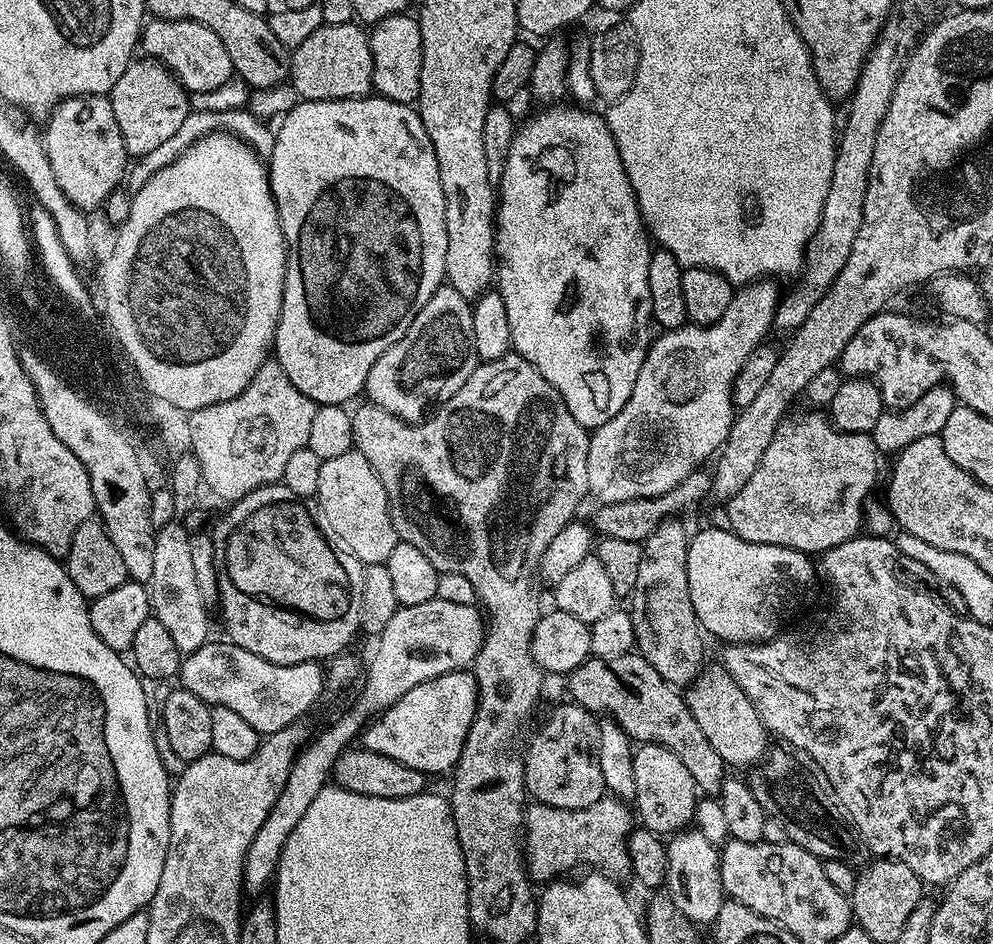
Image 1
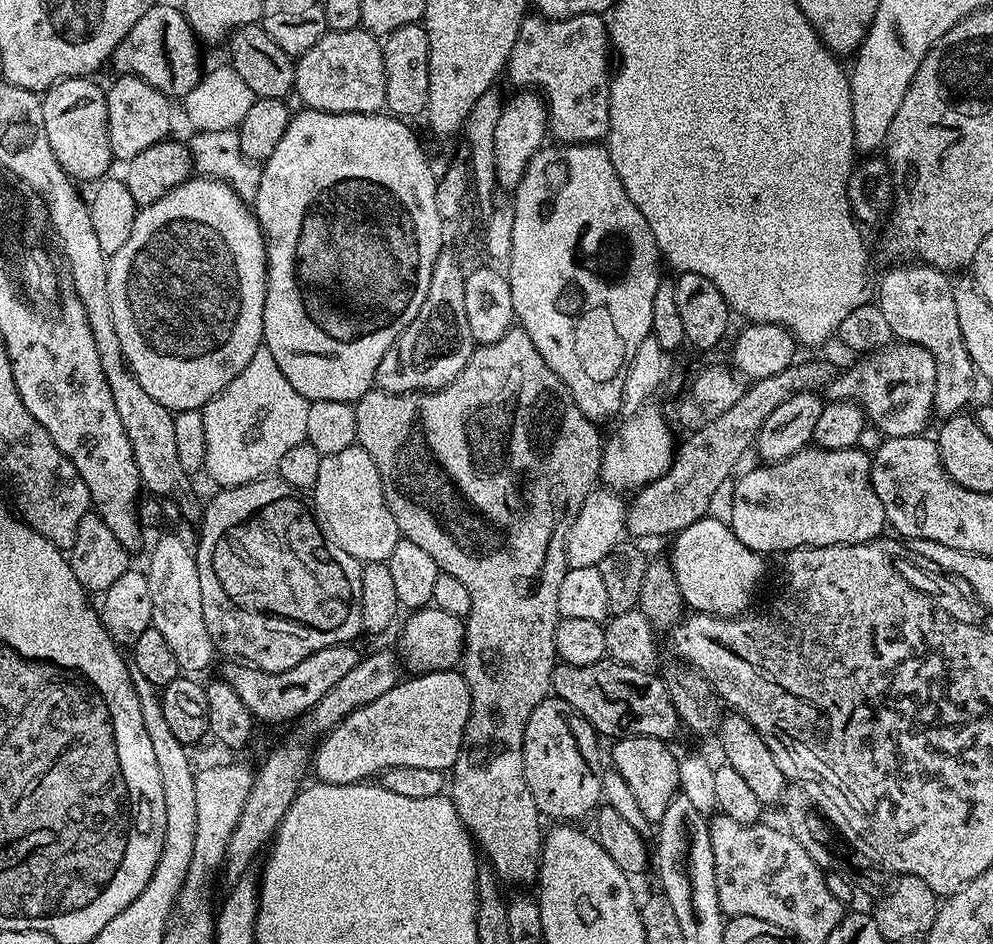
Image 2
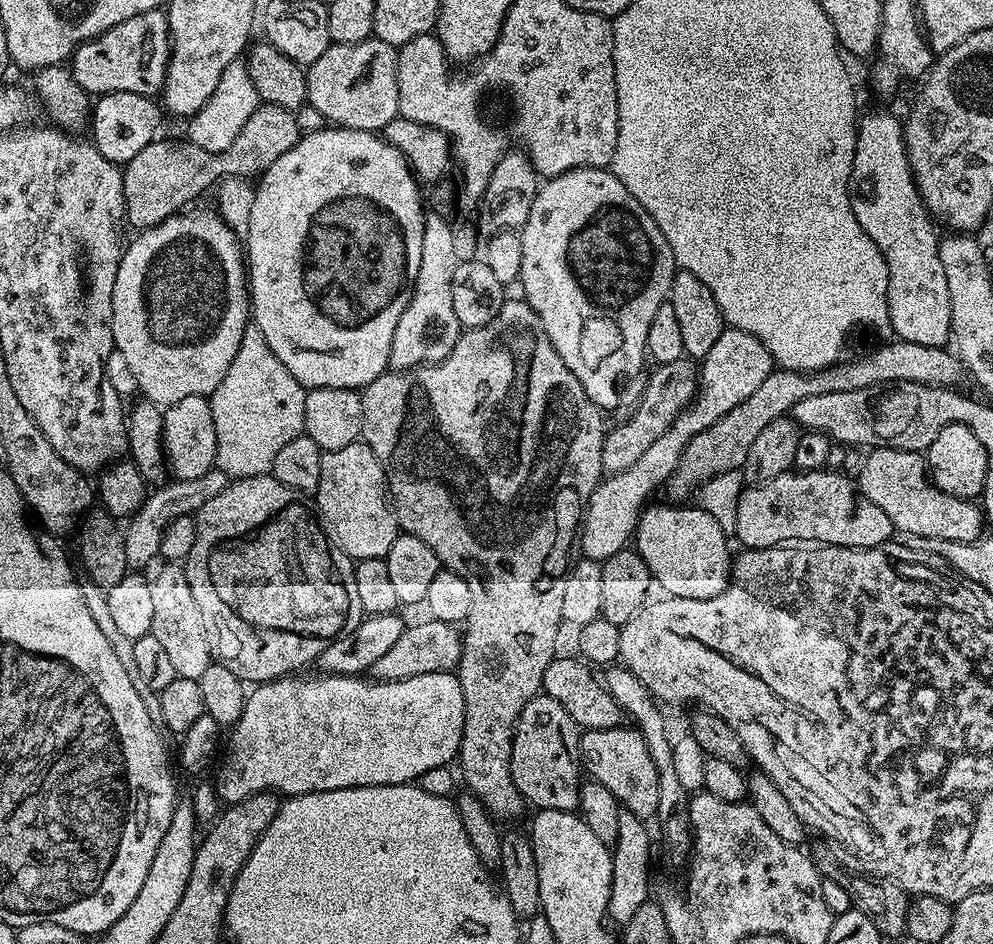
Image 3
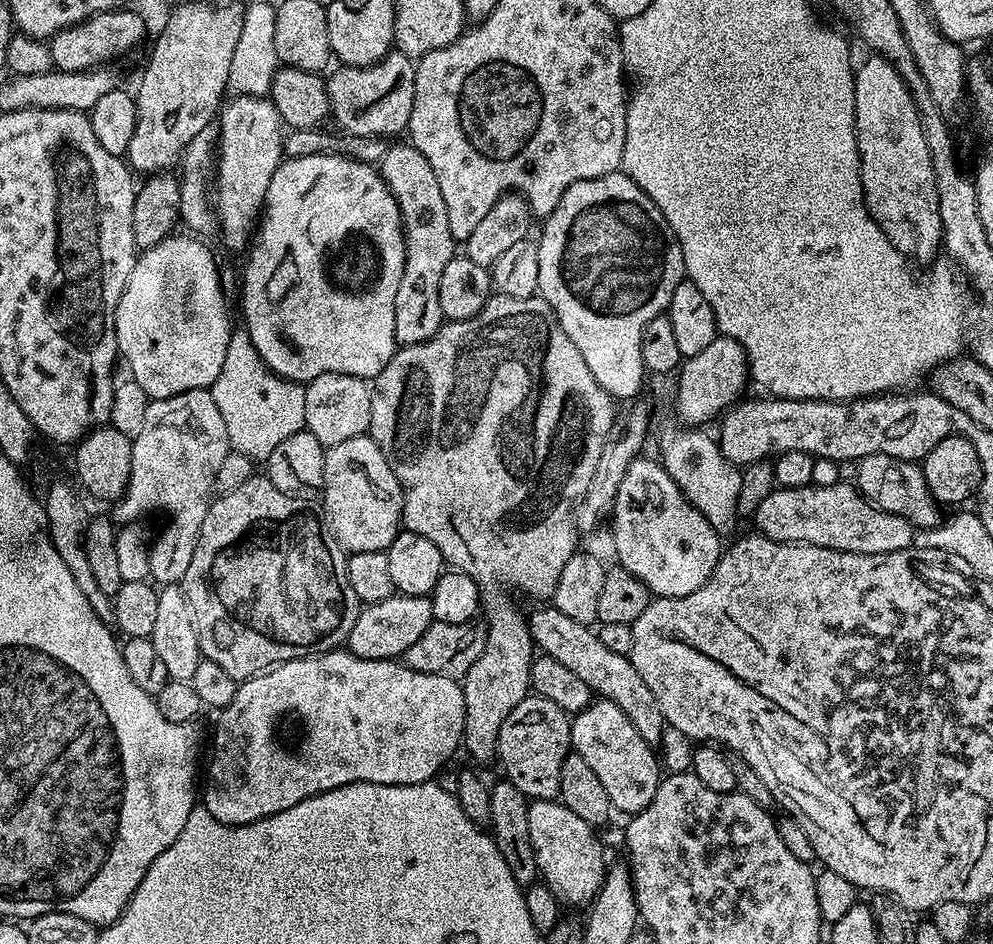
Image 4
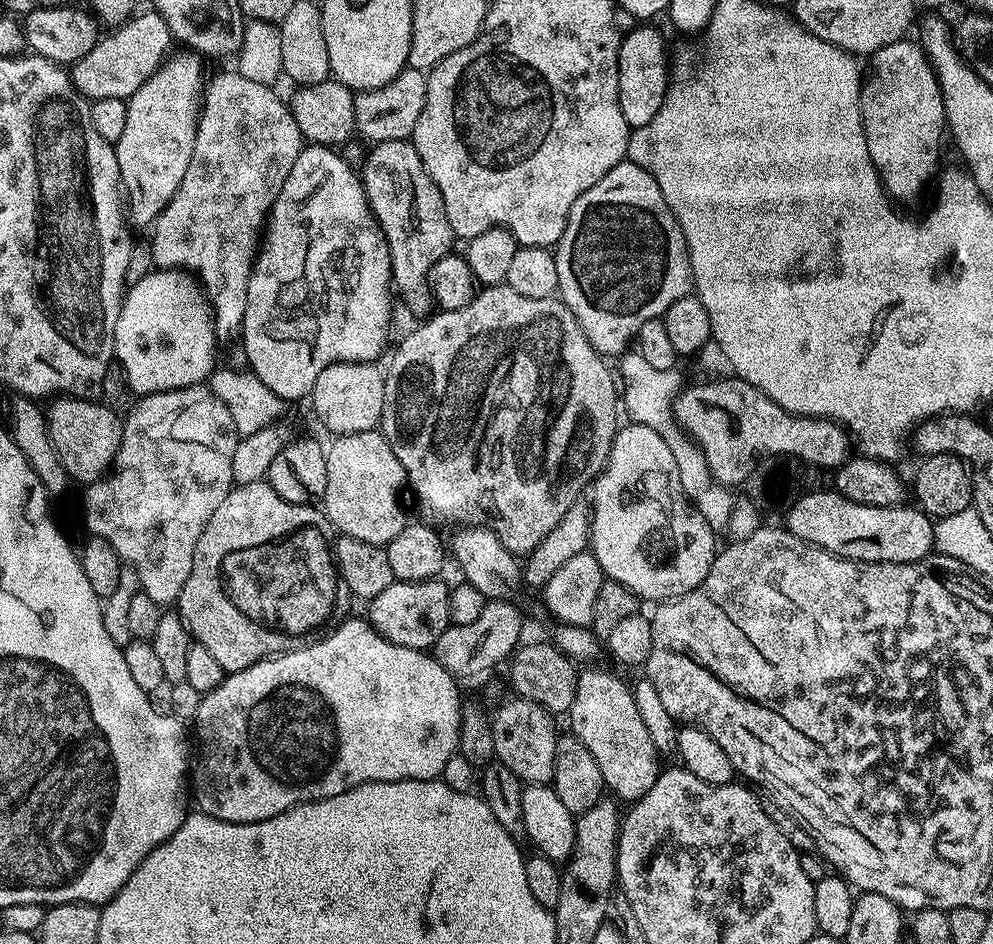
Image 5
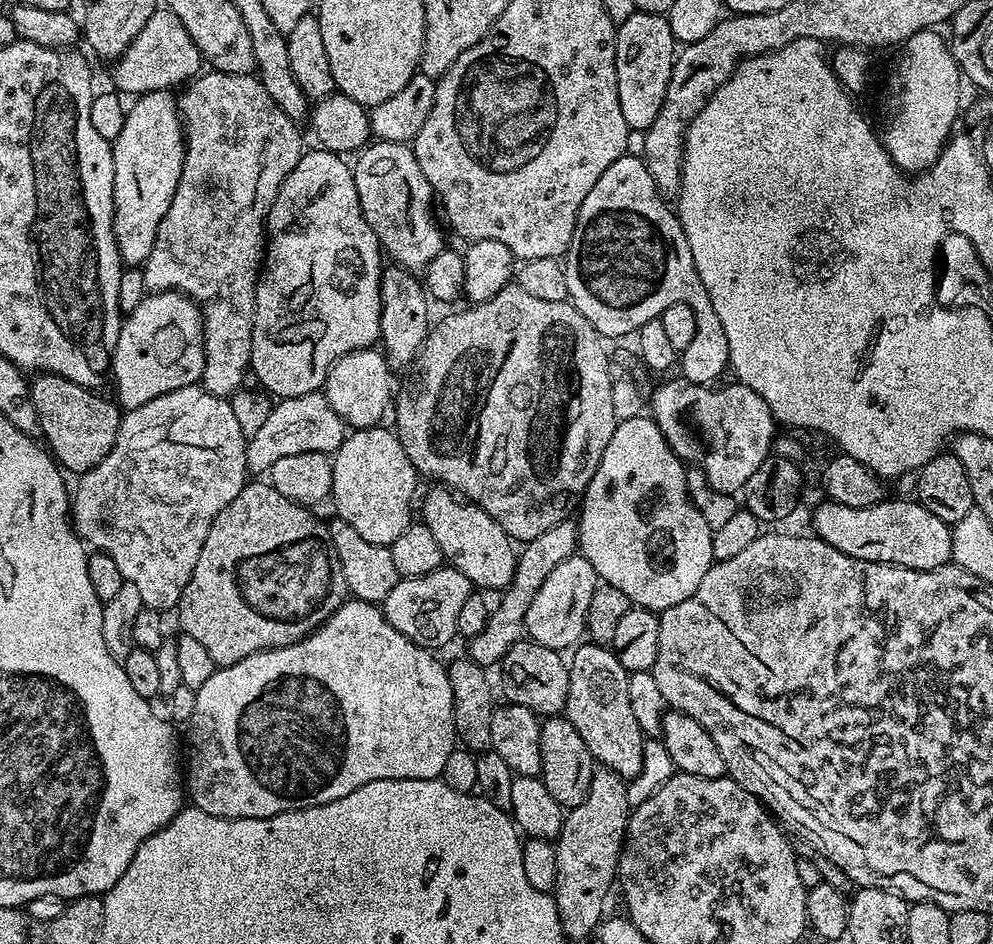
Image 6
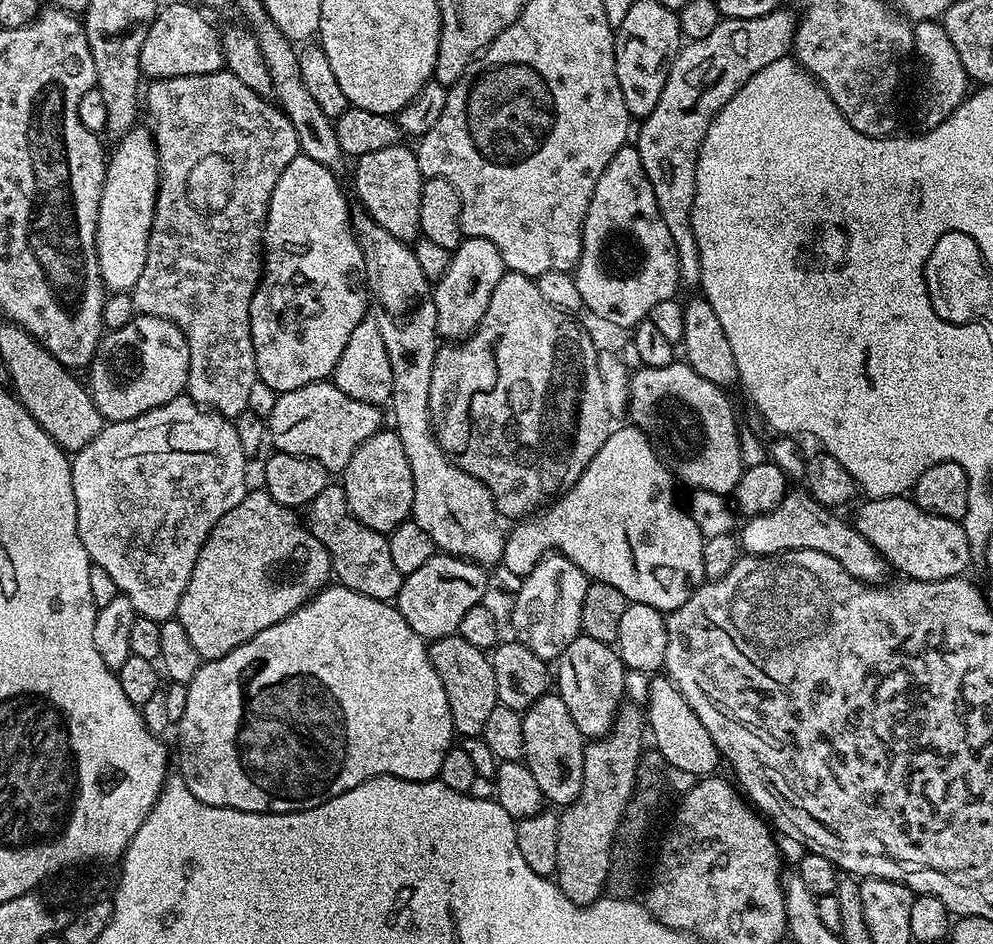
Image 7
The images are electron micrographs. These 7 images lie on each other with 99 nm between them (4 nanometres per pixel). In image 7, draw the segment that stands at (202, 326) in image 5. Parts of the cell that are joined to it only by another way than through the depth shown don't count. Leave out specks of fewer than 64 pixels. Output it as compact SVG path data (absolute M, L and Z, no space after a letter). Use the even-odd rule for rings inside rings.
M136 314L126 326L101 339L86 372L86 387L105 421L122 422L181 395L188 386L189 370L190 346L180 327L166 318Z

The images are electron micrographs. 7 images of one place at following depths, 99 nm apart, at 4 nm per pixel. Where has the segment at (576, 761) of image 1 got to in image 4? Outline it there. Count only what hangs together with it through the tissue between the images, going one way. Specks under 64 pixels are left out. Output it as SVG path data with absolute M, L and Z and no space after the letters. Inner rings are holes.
M529 694L498 730L496 754L498 764L504 767L503 775L529 801L555 800L560 794L562 762L572 751L572 722L569 713L563 712L550 698Z

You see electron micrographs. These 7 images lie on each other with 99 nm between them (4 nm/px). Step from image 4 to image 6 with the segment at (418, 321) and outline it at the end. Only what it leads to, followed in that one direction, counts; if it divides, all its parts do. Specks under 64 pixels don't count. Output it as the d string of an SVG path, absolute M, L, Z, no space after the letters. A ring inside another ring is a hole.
M376 140L369 143L355 160L351 169L358 202L366 222L370 222L380 240L381 249L387 255L389 252L399 267L413 274L423 273L424 267L444 251L446 241L432 217L434 193L430 182L426 182L426 174L422 174L422 166L418 166L418 158L408 144Z

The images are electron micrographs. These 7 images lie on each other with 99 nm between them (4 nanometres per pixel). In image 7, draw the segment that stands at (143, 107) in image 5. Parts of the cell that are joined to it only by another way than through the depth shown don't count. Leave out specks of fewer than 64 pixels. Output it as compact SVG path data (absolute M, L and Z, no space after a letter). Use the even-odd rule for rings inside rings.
M137 126L115 143L104 169L102 198L96 223L96 257L98 270L109 293L131 293L148 257L148 239L155 208L155 190L159 187L159 172L155 156L155 141L147 127Z

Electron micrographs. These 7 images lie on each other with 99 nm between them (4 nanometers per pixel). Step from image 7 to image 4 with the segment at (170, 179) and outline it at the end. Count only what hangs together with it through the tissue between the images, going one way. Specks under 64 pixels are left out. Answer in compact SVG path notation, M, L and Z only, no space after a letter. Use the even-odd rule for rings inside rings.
M233 95L218 113L218 127L214 209L219 220L219 235L224 236L230 247L243 249L257 227L266 190L270 190L270 178L274 178L274 170L278 170L278 166L285 159L286 125L271 99L263 96Z

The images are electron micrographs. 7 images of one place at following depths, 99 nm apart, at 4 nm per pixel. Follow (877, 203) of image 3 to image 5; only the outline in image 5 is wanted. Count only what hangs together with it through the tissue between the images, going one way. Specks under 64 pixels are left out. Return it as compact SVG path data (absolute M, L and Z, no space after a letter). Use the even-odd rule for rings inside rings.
M908 39L895 40L872 53L858 89L866 150L870 150L885 193L892 198L920 196L931 180L933 183L941 167L940 139L946 136L944 103L936 75L919 43Z

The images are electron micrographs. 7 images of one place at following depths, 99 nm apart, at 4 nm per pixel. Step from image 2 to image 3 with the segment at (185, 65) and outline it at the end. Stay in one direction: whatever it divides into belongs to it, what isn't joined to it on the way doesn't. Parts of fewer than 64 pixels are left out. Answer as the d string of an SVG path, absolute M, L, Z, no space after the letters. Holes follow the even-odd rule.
M155 8L146 14L134 14L134 18L126 18L126 22L118 22L118 26L106 30L86 44L81 44L70 57L70 67L82 90L86 90L93 97L99 98L111 92L129 92L155 97L163 93L168 60L171 56L172 37L168 34L168 17L160 8Z

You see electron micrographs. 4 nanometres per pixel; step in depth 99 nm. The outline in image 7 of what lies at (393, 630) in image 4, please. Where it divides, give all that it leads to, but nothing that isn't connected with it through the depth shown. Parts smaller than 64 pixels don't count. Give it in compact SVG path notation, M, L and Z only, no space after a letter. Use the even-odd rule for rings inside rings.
M434 555L430 562L414 570L414 574L404 577L394 603L402 618L406 618L410 630L414 630L414 634L421 636L424 641L457 635L466 610L485 599L488 576L484 572L487 571L481 565L473 560L465 560L463 556Z

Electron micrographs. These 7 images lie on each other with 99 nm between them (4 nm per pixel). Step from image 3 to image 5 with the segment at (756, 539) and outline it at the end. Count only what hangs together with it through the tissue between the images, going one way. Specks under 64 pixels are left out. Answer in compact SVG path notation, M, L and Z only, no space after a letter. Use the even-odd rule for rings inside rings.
M835 490L807 492L793 500L787 509L786 527L808 544L847 560L891 564L913 564L933 551L934 524L919 507L879 508L854 502Z

